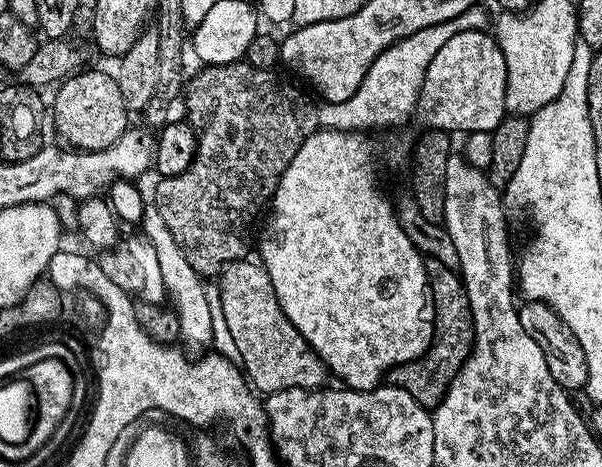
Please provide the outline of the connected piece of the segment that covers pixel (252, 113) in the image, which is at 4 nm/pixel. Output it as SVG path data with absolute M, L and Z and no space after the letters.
M238 62L227 65L217 65L215 67L204 67L204 72L200 74L199 80L203 85L200 86L199 92L203 95L203 104L207 107L207 121L204 122L203 128L198 129L199 149L195 152L195 161L189 166L189 170L185 170L185 174L177 174L176 176L164 176L158 182L155 192L157 203L161 216L165 220L165 225L172 232L173 238L176 239L183 251L187 253L188 261L200 273L207 274L210 268L214 270L222 269L224 266L231 264L235 260L244 259L248 255L247 252L251 248L251 223L259 216L259 211L263 207L268 207L269 201L274 197L277 186L281 182L281 178L285 174L285 170L289 166L289 162L293 162L293 154L297 154L297 150L301 150L301 146L305 142L305 138L309 138L319 128L319 108L311 105L311 100L303 92L298 92L291 84L286 84L283 80L275 77L274 71L266 72L265 70L257 70L253 66L249 66L246 62Z

